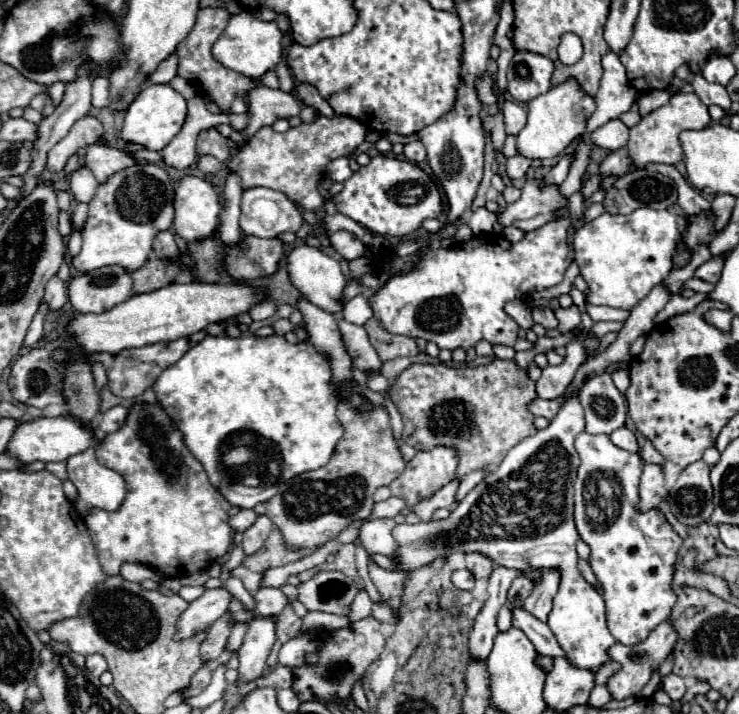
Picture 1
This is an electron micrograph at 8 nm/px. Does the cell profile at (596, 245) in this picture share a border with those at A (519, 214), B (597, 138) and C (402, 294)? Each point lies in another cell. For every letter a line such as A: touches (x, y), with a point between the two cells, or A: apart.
A: apart
B: apart
C: touches (573, 250)

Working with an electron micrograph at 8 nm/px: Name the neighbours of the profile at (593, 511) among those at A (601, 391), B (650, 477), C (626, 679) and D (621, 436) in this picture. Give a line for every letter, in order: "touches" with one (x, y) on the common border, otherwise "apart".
A: touches (597, 433)
B: touches (638, 495)
C: touches (643, 639)
D: touches (621, 447)

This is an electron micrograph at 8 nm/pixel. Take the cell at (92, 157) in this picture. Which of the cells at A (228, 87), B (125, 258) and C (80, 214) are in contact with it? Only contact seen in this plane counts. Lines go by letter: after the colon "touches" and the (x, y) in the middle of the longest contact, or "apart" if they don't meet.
A: apart
B: touches (117, 171)
C: apart

